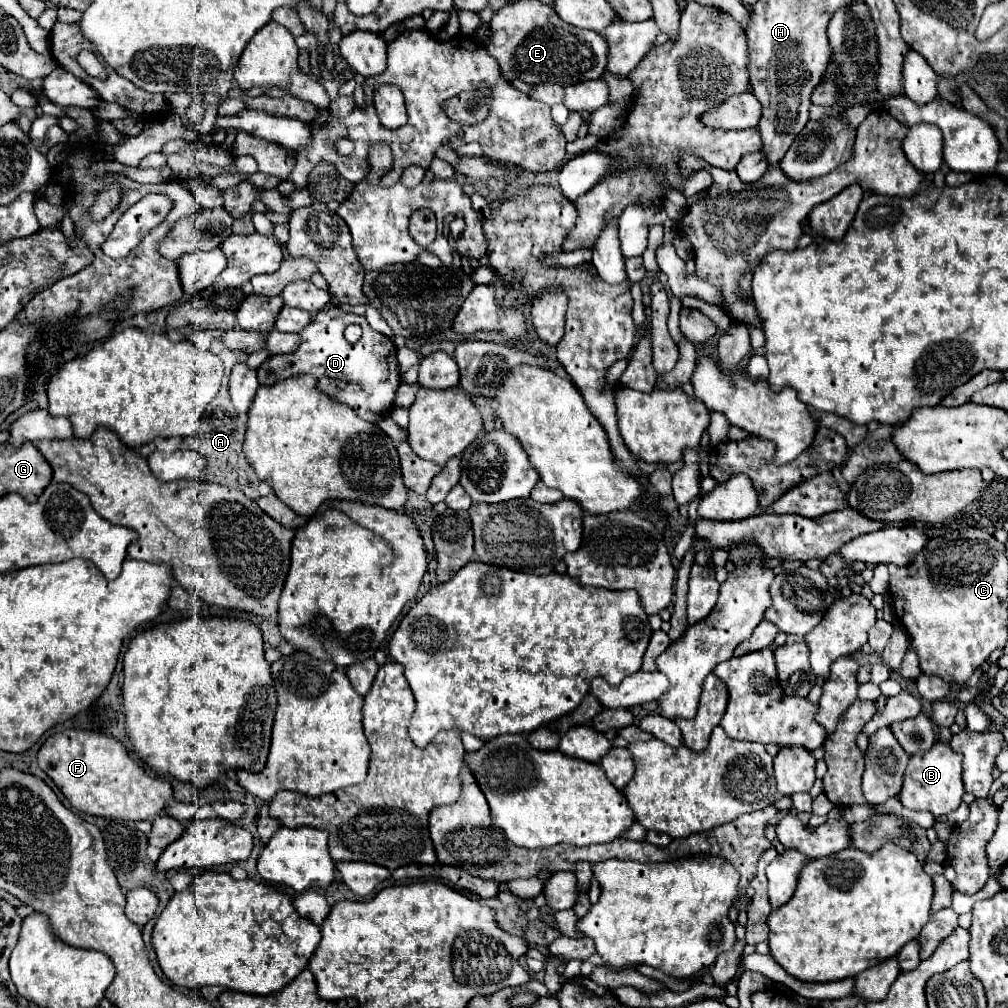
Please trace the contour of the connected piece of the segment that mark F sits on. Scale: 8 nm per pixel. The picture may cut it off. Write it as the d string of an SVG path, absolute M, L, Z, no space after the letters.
M65 729L45 739L37 755L39 767L55 781L71 807L95 815L125 821L153 821L161 815L173 789L167 781L151 777L129 755L123 743L113 737L83 729Z

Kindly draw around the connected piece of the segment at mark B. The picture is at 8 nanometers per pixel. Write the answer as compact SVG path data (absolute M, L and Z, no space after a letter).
M937 741L931 751L917 753L909 759L905 777L903 777L903 787L899 793L899 801L907 809L915 811L931 811L935 817L939 815L949 815L961 805L961 797L965 793L963 781L961 781L961 755L949 749L949 745Z

